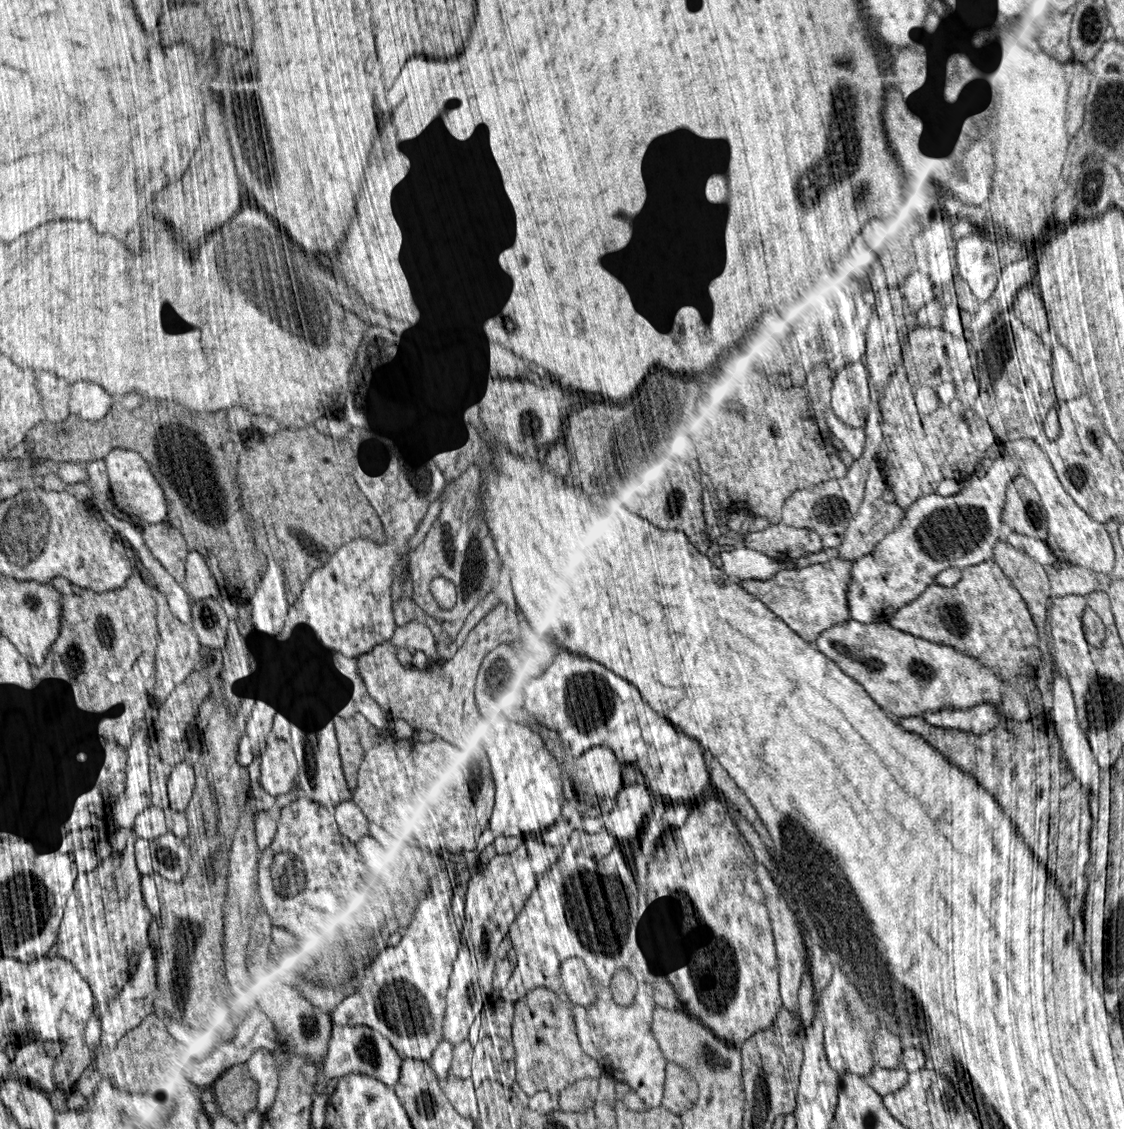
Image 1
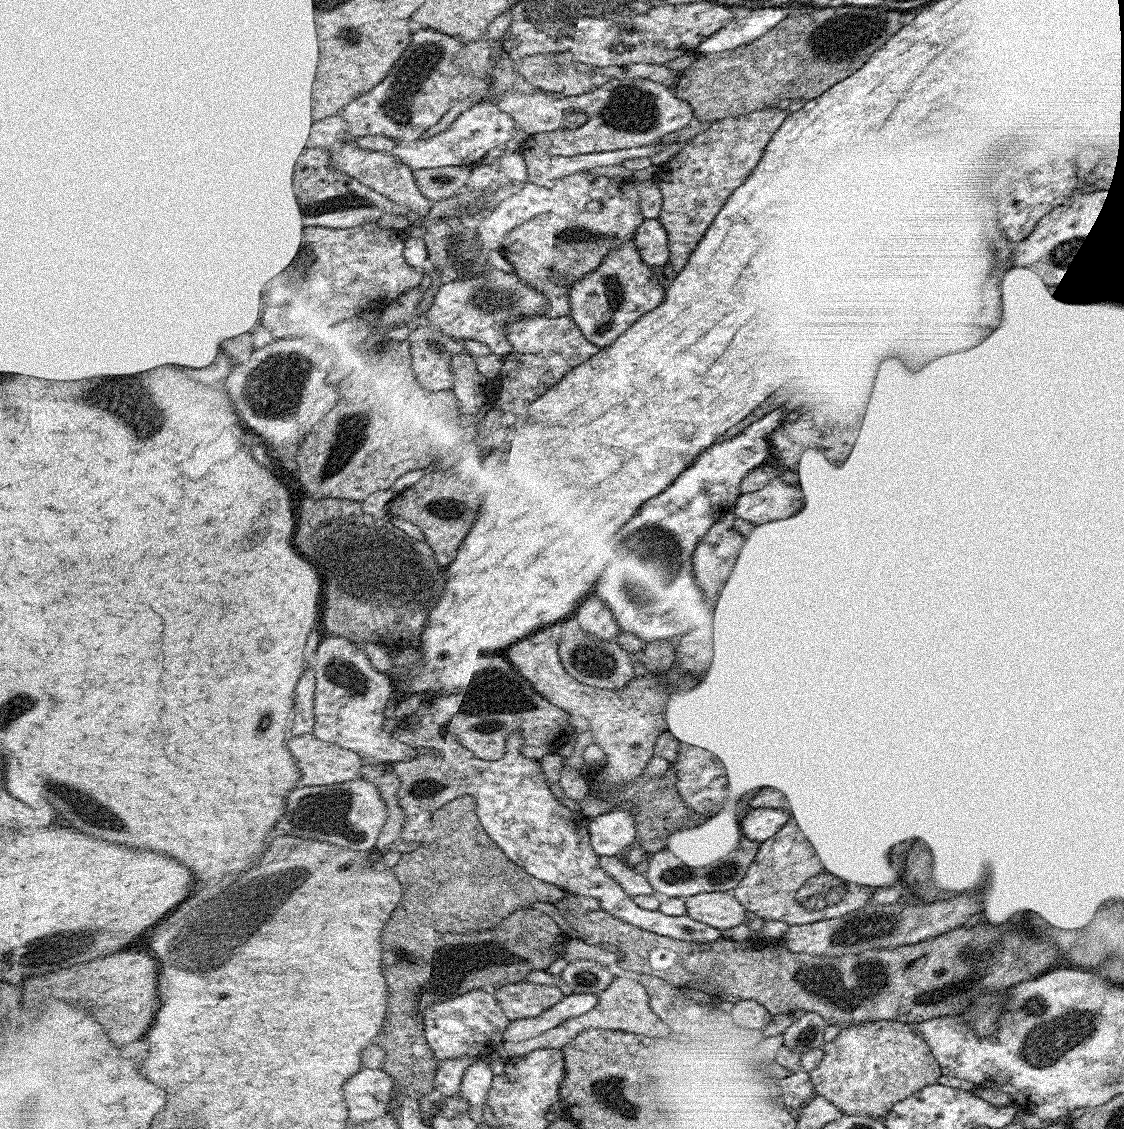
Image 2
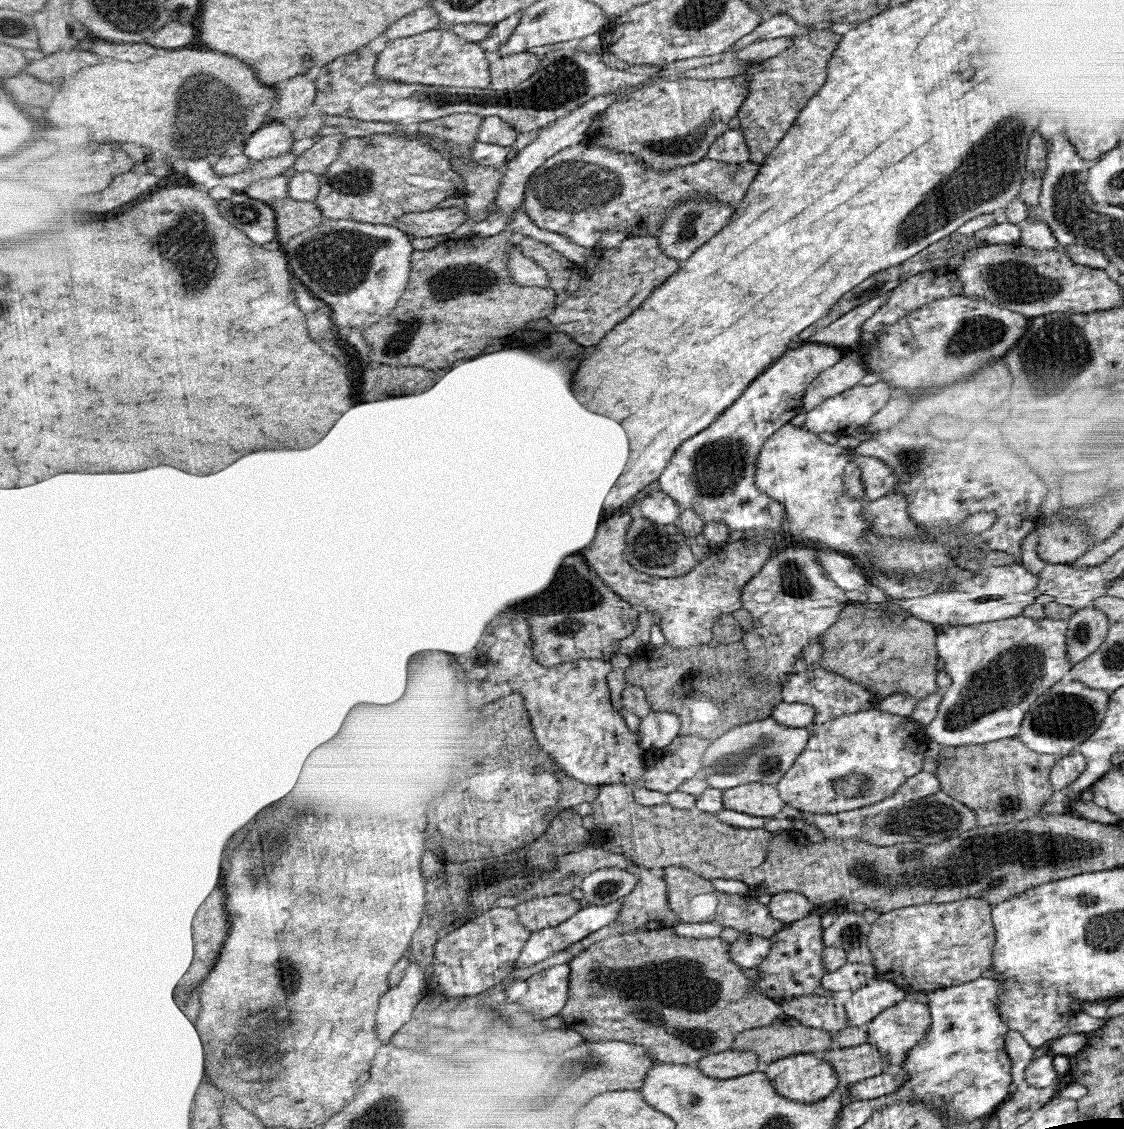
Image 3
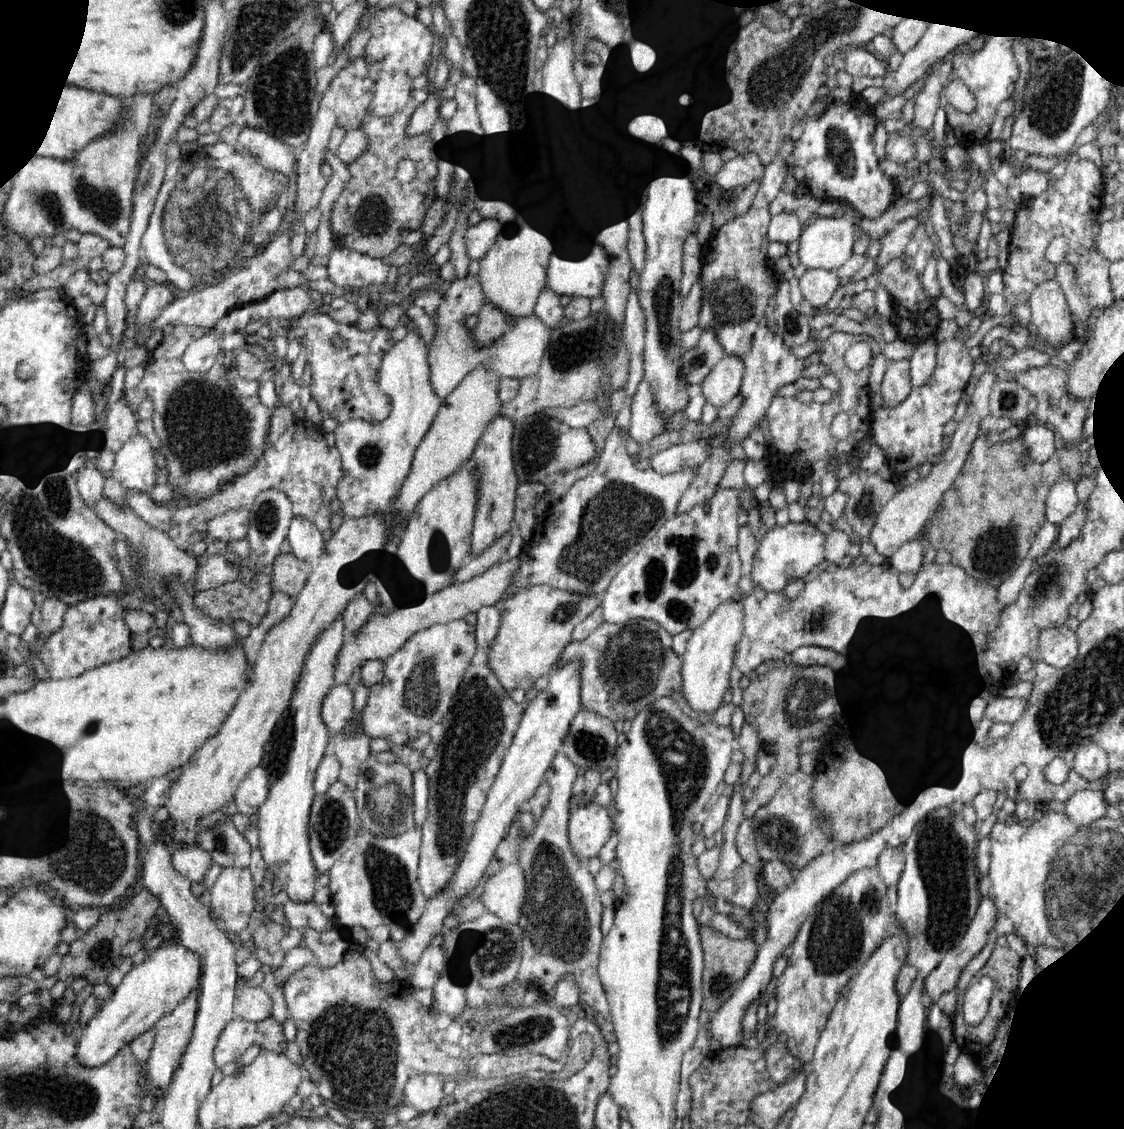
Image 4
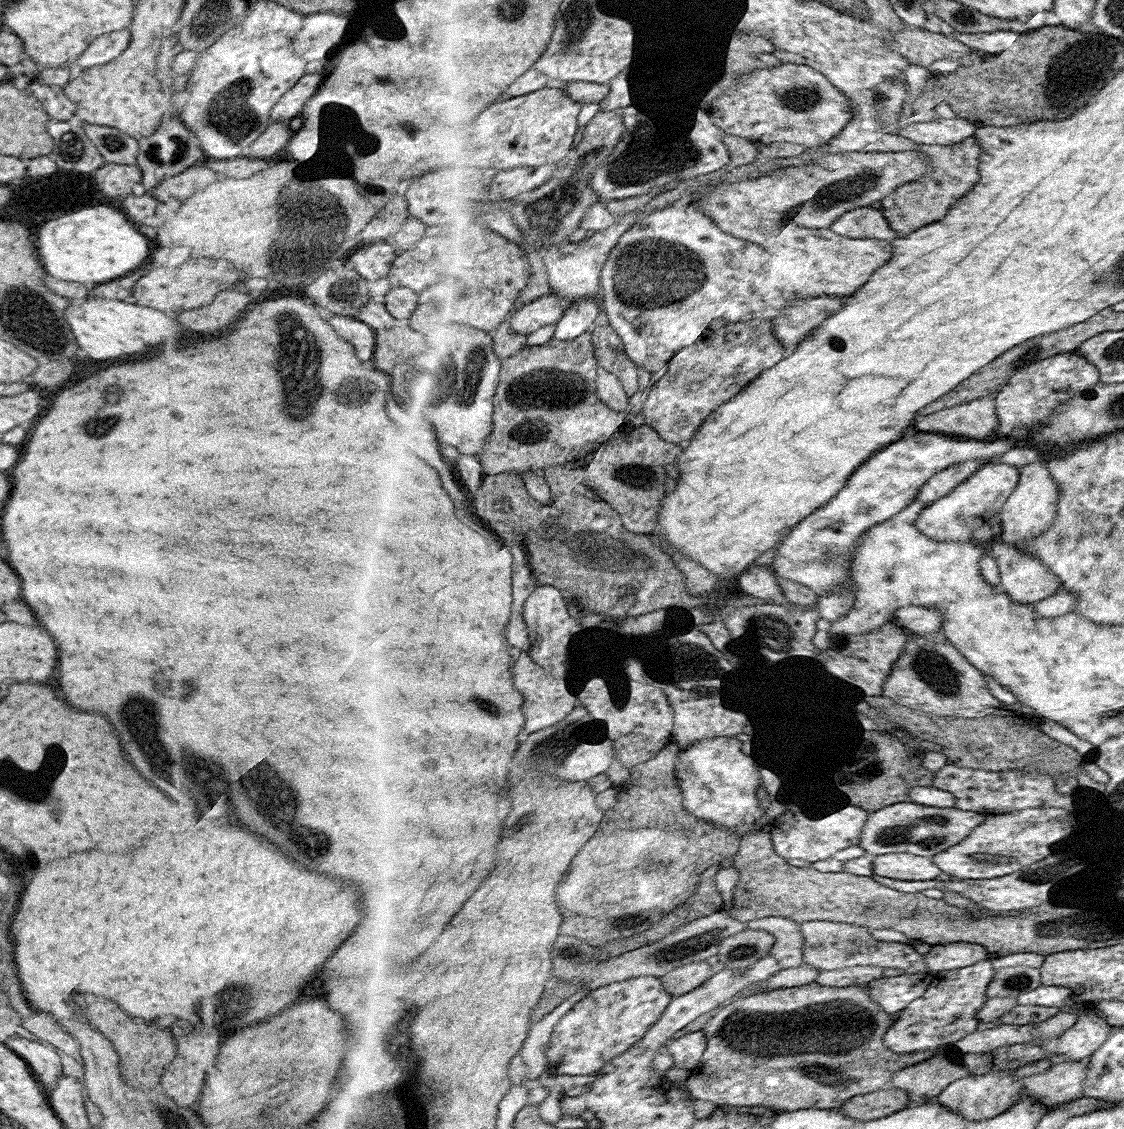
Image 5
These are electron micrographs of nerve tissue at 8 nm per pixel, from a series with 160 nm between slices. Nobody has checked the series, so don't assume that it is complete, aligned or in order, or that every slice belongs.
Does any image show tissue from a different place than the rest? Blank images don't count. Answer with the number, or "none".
4

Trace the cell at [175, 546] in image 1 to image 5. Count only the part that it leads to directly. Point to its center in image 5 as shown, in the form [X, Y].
[691, 976]

